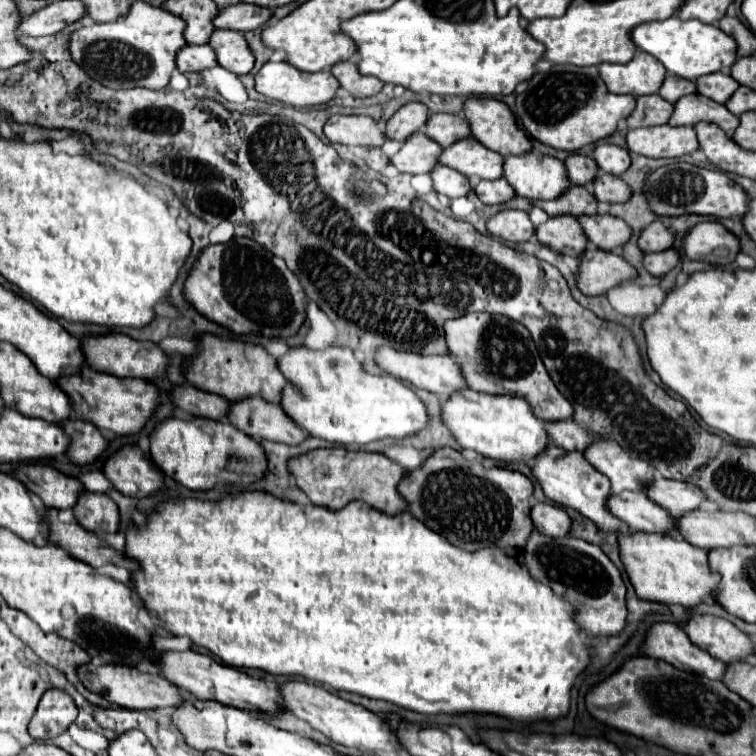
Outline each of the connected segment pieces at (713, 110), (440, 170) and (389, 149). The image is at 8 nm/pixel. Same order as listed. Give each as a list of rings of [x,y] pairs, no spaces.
[[[700,93],[680,97],[680,101],[674,103],[674,113],[672,113],[668,125],[694,125],[698,121],[716,123],[728,135],[738,125],[738,117],[732,115],[722,103],[716,103]]]
[[[436,165],[436,169],[432,169],[430,177],[432,177],[432,183],[434,183],[434,191],[442,193],[442,195],[446,195],[450,199],[464,197],[470,191],[468,177],[454,171],[454,169],[450,169],[450,167]]]
[[[412,101],[402,105],[388,121],[386,121],[386,135],[387,141],[382,147],[388,156],[396,154],[406,137],[410,137],[414,131],[418,131],[428,119],[428,107],[424,103]]]

